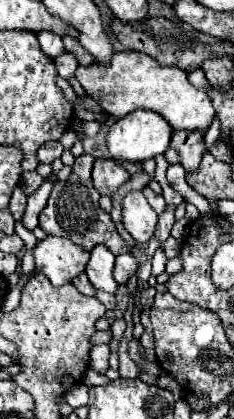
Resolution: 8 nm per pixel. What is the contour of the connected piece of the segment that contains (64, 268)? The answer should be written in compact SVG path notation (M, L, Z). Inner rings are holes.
M47 236L45 240L37 242L33 254L37 272L43 272L53 286L71 282L85 270L89 262L89 250L81 248L73 240L57 236Z

